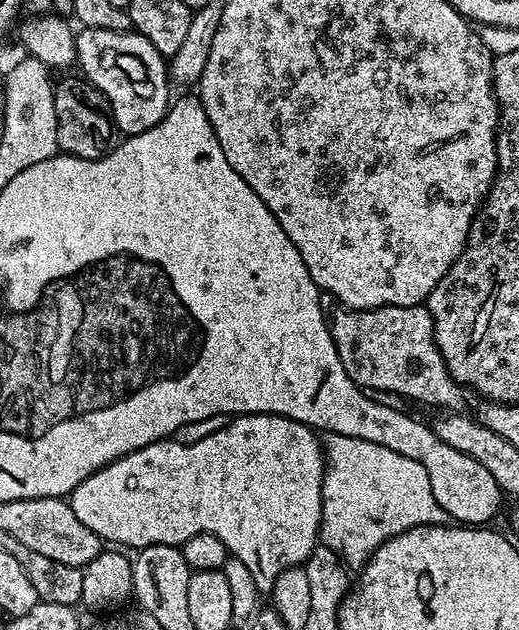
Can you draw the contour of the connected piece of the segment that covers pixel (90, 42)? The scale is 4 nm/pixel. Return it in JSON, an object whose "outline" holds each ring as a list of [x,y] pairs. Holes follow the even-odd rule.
{"outline":[[[84,28],[75,35],[76,62],[81,66],[83,77],[91,82],[105,99],[112,101],[115,114],[114,126],[121,135],[131,136],[149,130],[154,119],[166,113],[170,86],[166,75],[166,58],[142,35],[122,30]],[[165,101],[165,102],[164,102]],[[148,113],[153,114],[151,118]],[[120,117],[120,119],[118,118]]]}

